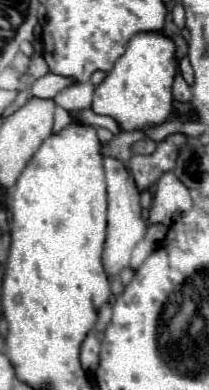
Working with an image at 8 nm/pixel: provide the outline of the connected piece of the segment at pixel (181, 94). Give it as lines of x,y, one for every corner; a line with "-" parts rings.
176,74
176,78
174,78
172,94
178,102
188,102
190,100
190,86
184,82
184,78
180,74

